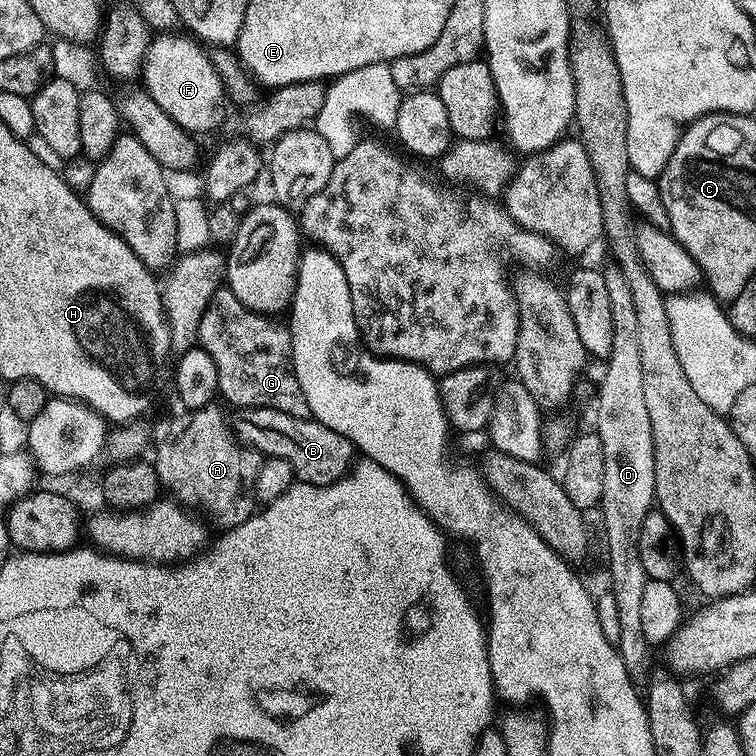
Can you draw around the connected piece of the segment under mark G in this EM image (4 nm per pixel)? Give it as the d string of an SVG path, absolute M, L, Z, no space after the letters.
M222 286L210 298L200 323L199 347L214 358L218 369L218 393L241 408L273 408L294 418L312 415L310 402L298 386L292 365L292 339L287 327L279 319L250 310Z

